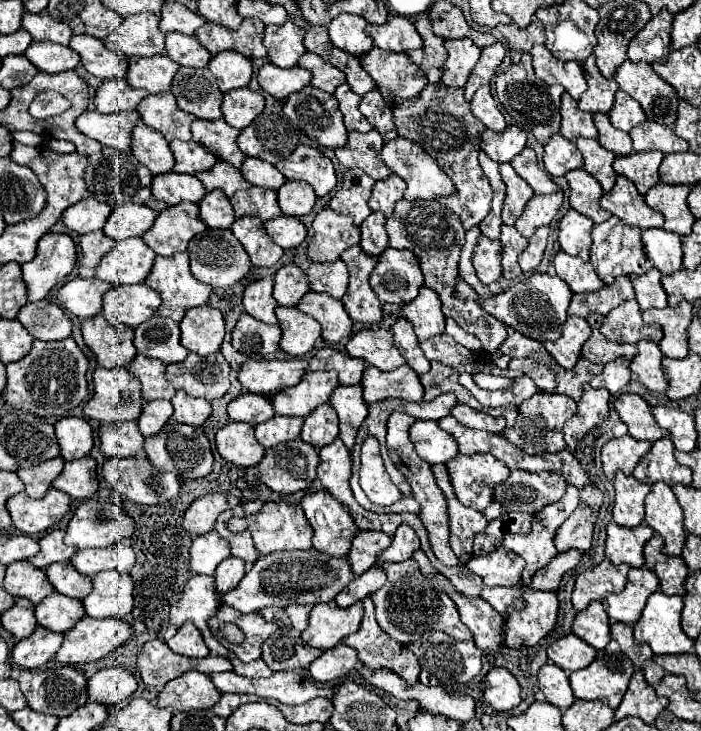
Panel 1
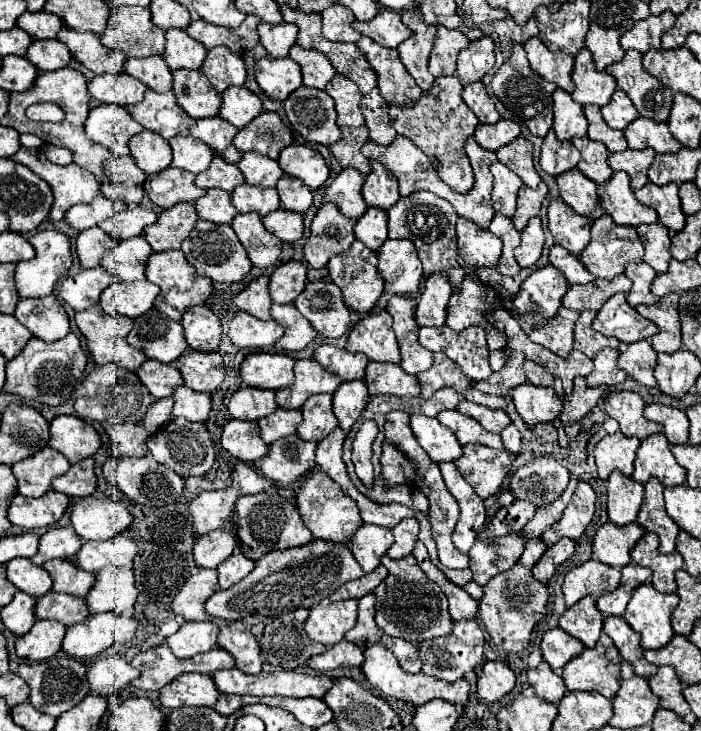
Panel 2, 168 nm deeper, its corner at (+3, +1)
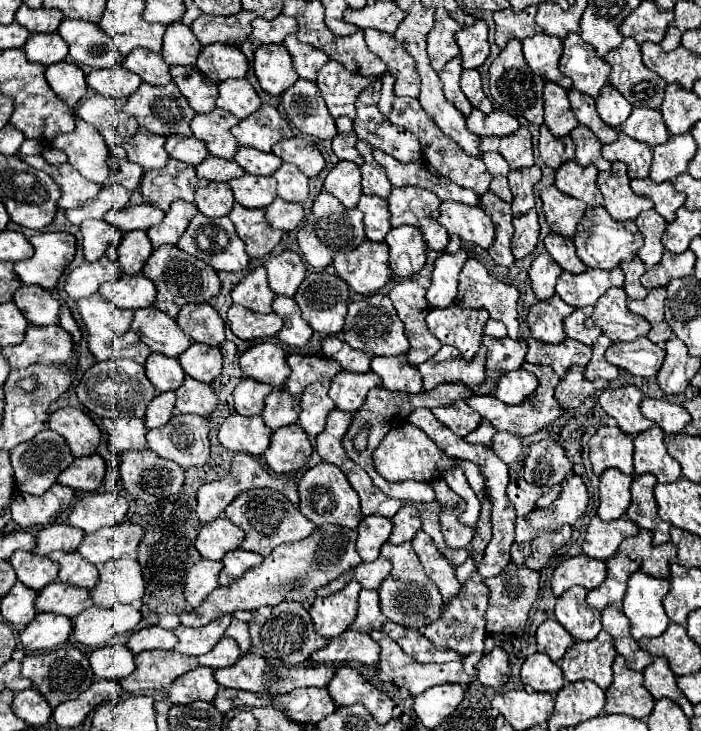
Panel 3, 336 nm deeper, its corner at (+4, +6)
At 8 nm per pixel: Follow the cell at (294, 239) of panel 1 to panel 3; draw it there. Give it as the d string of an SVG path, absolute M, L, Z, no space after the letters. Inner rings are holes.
M275 199L267 209L265 209L265 219L273 229L279 231L293 231L303 219L303 207L299 203L289 203L283 199Z

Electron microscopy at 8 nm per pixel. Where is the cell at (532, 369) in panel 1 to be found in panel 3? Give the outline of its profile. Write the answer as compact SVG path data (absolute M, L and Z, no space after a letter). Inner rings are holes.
M523 363L525 371L531 371L537 379L539 379L539 387L537 391L521 405L495 405L495 399L489 395L473 395L469 399L465 399L465 403L477 411L483 419L489 419L489 423L497 429L497 431L511 431L519 437L527 437L537 433L539 429L543 429L545 425L549 425L551 421L555 421L557 417L561 417L561 407L553 407L553 383L559 383L559 379L553 379L553 369L551 367L541 367L541 365L531 365L531 363Z

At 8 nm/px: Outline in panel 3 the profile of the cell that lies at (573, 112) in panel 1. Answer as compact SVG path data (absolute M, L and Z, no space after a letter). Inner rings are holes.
M547 83L545 91L543 91L543 101L545 101L547 127L553 135L565 137L579 125L571 111L567 89L559 87L557 83Z

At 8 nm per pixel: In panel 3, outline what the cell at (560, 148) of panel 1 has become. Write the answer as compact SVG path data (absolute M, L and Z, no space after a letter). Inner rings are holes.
M541 125L539 133L541 133L539 153L541 153L541 159L547 167L559 169L563 163L575 159L575 145L569 135L555 137L555 135L551 135L551 131L545 125Z

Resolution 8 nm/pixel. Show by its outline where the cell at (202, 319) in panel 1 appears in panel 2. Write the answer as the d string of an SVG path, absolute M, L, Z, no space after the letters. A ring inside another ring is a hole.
M192 306L182 316L184 336L192 350L216 350L222 336L222 324L208 306Z

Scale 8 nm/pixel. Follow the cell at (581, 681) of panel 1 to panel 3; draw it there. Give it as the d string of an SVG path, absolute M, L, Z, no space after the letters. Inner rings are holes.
M601 631L593 641L577 641L561 659L559 667L567 681L589 679L595 681L601 689L607 689L613 681L613 659L617 651L613 647L613 637Z

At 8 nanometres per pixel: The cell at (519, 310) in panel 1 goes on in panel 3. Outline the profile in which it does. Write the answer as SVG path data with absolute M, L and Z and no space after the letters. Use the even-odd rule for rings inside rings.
M541 253L539 257L533 259L529 267L529 279L531 279L533 293L537 295L539 301L547 301L555 295L555 283L561 273L563 269L547 253Z

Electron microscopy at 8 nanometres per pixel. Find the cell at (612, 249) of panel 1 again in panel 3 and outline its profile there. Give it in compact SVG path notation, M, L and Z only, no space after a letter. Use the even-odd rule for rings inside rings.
M589 207L581 223L577 225L577 233L573 237L579 259L591 269L615 269L623 259L631 257L643 245L643 235L637 229L635 221L615 221L605 207Z

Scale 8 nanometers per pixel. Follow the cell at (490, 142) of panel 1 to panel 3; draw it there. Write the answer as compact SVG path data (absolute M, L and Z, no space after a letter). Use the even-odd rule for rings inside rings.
M473 109L467 117L467 129L479 137L505 137L519 129L519 121L501 109L495 109L491 115Z

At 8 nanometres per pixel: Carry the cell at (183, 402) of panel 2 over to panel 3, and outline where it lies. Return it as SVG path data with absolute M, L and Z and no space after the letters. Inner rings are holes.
M185 377L185 383L175 393L177 393L175 407L181 413L195 413L201 417L209 417L219 403L211 385L199 383L191 377Z

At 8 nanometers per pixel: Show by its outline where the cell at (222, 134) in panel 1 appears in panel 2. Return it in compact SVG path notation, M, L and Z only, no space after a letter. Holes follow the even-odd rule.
M220 116L202 118L190 128L190 136L206 142L214 150L214 154L222 156L230 164L236 164L242 156L242 152L236 150L232 144L232 138L236 136L236 132L238 132L238 128L228 124Z

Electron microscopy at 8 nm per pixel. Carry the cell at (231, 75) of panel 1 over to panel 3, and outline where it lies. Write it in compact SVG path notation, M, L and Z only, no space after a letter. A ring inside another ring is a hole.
M205 45L197 57L197 69L211 81L221 83L231 77L245 77L247 57L233 45Z

